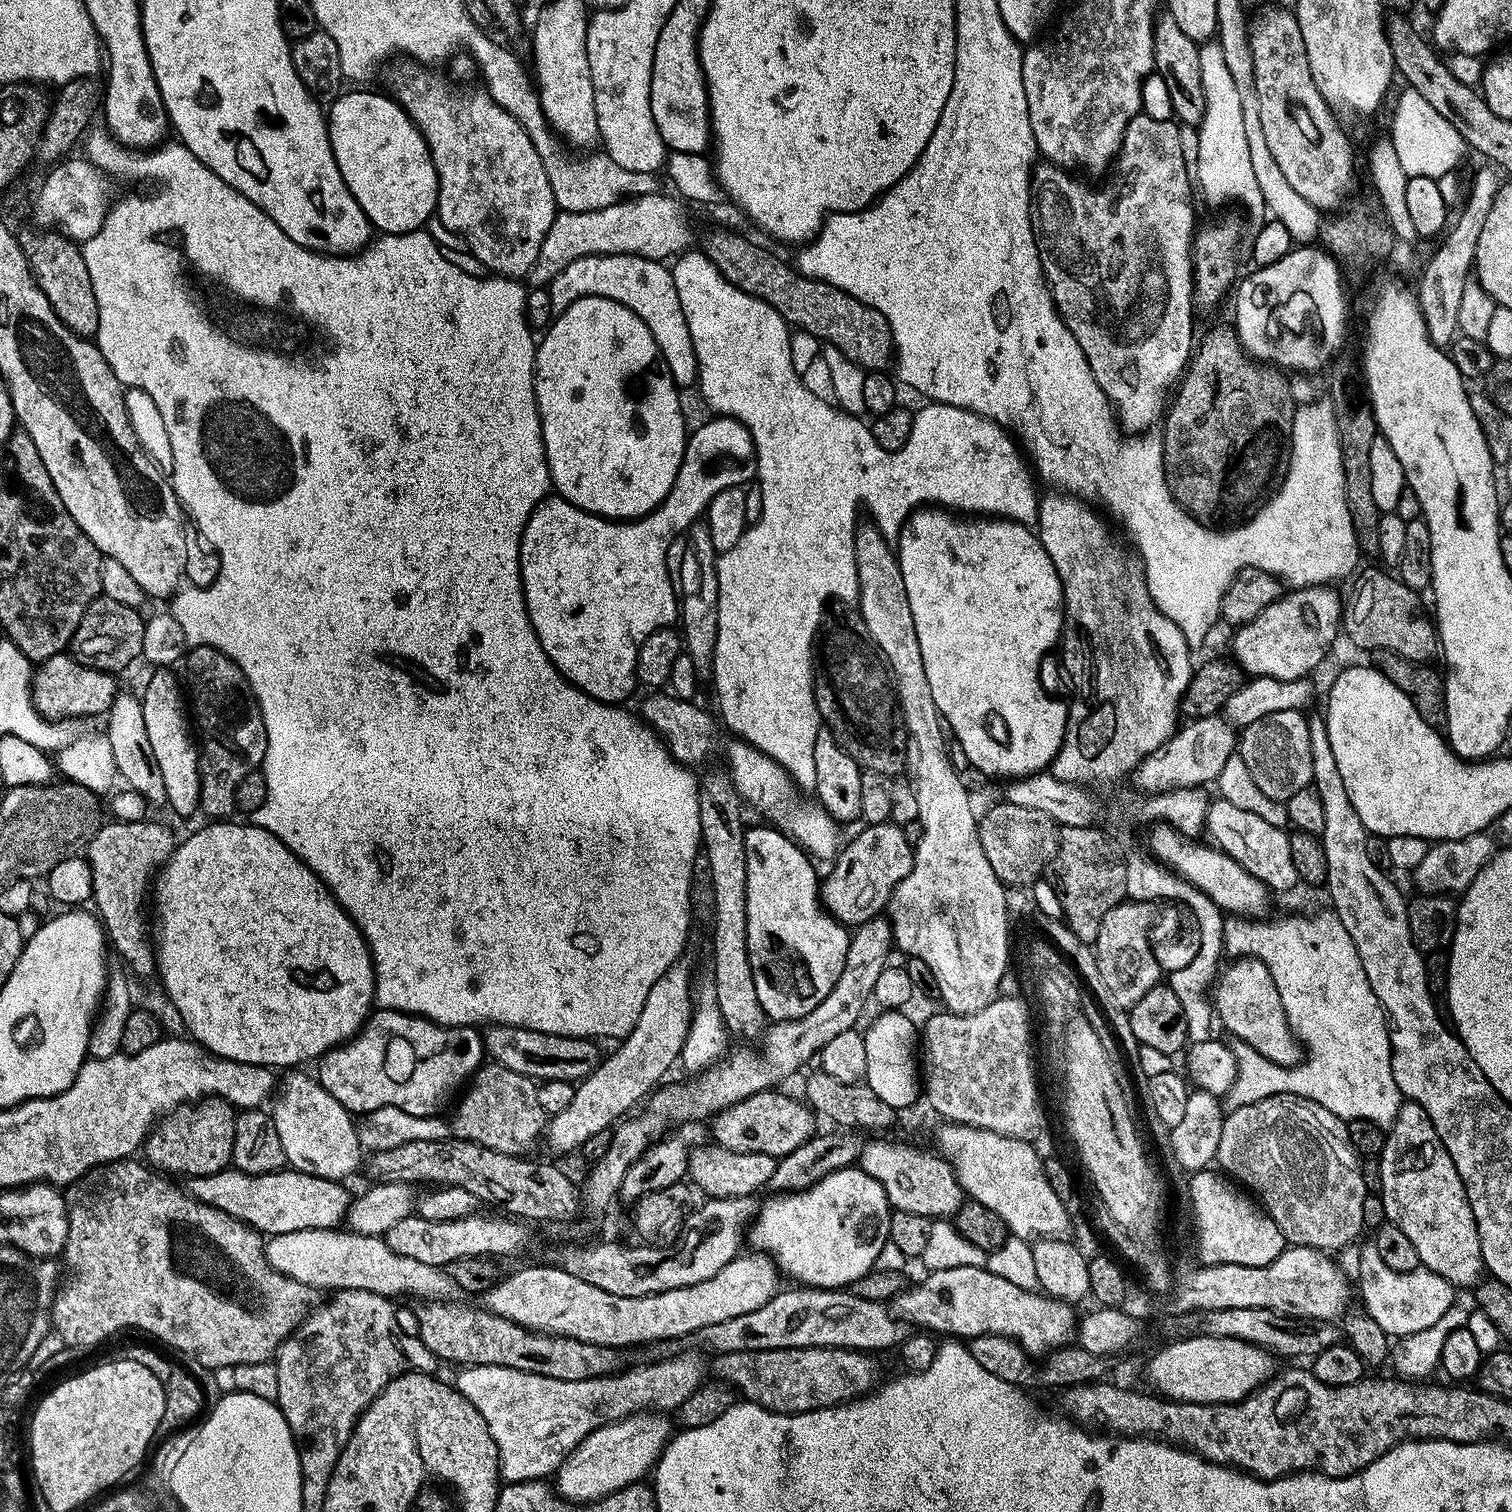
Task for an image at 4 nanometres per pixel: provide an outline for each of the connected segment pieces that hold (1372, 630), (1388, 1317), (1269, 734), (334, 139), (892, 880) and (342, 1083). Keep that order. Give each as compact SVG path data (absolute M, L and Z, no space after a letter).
M1368 568L1356 584L1356 597L1342 608L1342 632L1356 648L1371 650L1385 648L1395 652L1403 650L1406 658L1417 659L1414 649L1419 646L1426 655L1437 655L1438 633L1433 621L1420 605L1421 593L1400 583L1395 575L1387 576L1376 568Z
M1368 1242L1368 1245L1360 1252L1360 1288L1358 1284L1358 1296L1364 1299L1364 1308L1368 1311L1367 1319L1373 1324L1377 1324L1389 1338L1399 1338L1406 1334L1415 1334L1417 1330L1426 1330L1433 1322L1438 1322L1446 1310L1454 1303L1454 1285L1446 1282L1438 1274L1434 1274L1429 1268L1423 1266L1410 1270L1409 1272L1399 1272L1390 1270L1386 1262L1378 1255L1375 1243Z
M1291 708L1281 712L1271 712L1258 722L1249 724L1239 733L1238 755L1246 762L1258 790L1269 798L1287 802L1298 794L1298 790L1312 783L1312 759L1310 758L1310 732L1308 716L1303 711Z
M348 92L339 96L326 112L328 137L350 194L368 215L373 229L381 233L423 229L427 225L424 223L433 219L438 190L436 167L424 135L391 95Z
M893 822L870 824L839 849L828 877L823 877L820 898L824 911L831 914L839 924L855 926L881 915L885 911L892 891L910 874L912 869L913 841Z
M380 1008L369 1015L363 1028L347 1044L320 1057L318 1079L320 1085L353 1114L394 1106L415 1116L440 1116L443 1108L453 1103L456 1088L463 1089L469 1077L480 1069L485 1060L484 1037L475 1027L444 1028L423 1016L413 1016L411 1012Z

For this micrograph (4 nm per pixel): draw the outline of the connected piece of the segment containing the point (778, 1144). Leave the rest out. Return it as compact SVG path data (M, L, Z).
M780 1091L750 1094L750 1098L742 1098L724 1111L715 1113L711 1121L712 1136L716 1139L713 1141L719 1147L738 1154L768 1154L779 1158L798 1150L798 1146L812 1139L818 1120L807 1103L796 1101Z

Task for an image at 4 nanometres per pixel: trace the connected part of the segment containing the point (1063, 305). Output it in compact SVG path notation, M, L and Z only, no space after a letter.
M1143 114L1136 116L1126 126L1124 131L1124 140L1120 144L1119 153L1114 161L1114 167L1116 167L1116 177L1112 180L1112 192L1108 188L1096 188L1092 189L1090 185L1083 184L1080 180L1075 180L1068 171L1063 167L1057 166L1052 162L1040 162L1035 165L1034 175L1032 178L1032 187L1034 189L1034 239L1036 241L1036 250L1040 253L1040 270L1042 273L1043 283L1048 289L1048 295L1052 298L1052 303L1055 307L1056 313L1060 315L1060 320L1068 329L1070 334L1074 334L1074 342L1078 342L1078 346L1082 346L1082 354L1086 354L1086 362L1090 366L1092 371L1092 379L1095 387L1098 388L1102 393L1108 396L1108 402L1114 409L1115 419L1118 421L1119 427L1125 432L1144 432L1152 423L1159 421L1161 417L1165 415L1166 405L1170 400L1170 393L1173 391L1174 385L1183 377L1189 360L1194 355L1194 340L1192 344L1192 312L1194 313L1194 301L1192 299L1192 241L1194 239L1194 233L1198 227L1198 219L1196 220L1196 212L1192 209L1192 188L1194 192L1194 180L1190 175L1190 164L1184 161L1184 140L1180 137L1179 123L1173 122L1172 120L1155 120L1149 116Z

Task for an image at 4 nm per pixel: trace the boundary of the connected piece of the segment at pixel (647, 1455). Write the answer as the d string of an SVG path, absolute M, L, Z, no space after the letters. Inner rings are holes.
M637 1414L592 1432L556 1469L555 1491L569 1502L591 1502L643 1481L673 1435L674 1428L668 1425L668 1419L664 1414Z

